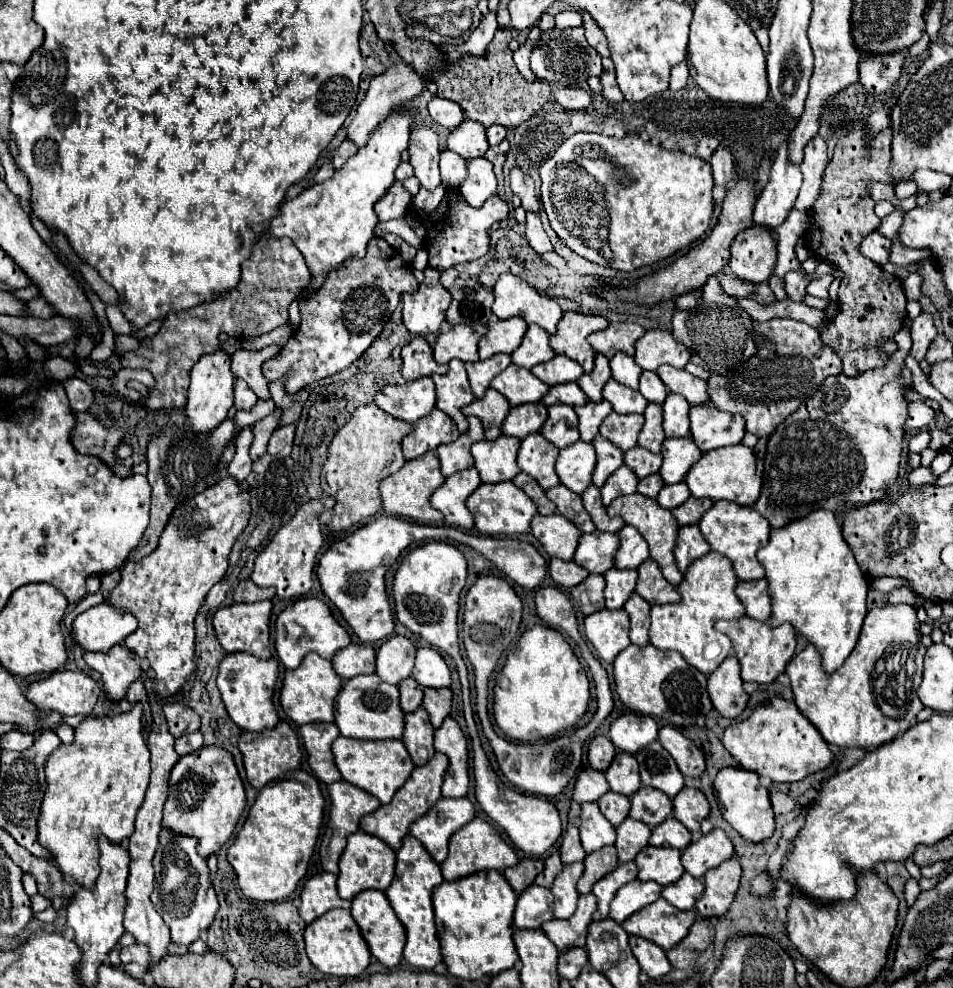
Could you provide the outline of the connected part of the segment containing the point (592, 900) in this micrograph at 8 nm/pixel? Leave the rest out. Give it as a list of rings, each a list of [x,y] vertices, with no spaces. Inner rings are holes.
[[[580,894],[578,896],[578,908],[574,916],[566,920],[548,920],[542,924],[542,930],[546,936],[556,944],[560,952],[574,948],[574,946],[586,946],[586,934],[588,926],[592,922],[592,914],[596,910],[596,896],[594,894]]]

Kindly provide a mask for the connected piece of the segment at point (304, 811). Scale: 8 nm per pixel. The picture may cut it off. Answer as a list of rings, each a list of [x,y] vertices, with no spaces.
[[[290,770],[276,782],[266,784],[236,842],[228,850],[228,862],[236,872],[236,882],[248,900],[278,902],[286,900],[304,878],[312,858],[324,814],[324,798],[314,776],[304,770]]]

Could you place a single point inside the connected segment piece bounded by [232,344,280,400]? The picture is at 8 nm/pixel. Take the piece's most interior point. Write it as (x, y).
(247, 365)

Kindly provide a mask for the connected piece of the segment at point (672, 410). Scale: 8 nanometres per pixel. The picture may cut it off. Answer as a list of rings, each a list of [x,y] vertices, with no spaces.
[[[668,394],[666,402],[662,404],[664,414],[664,434],[666,438],[684,438],[690,434],[690,420],[688,420],[690,404],[684,396]]]

